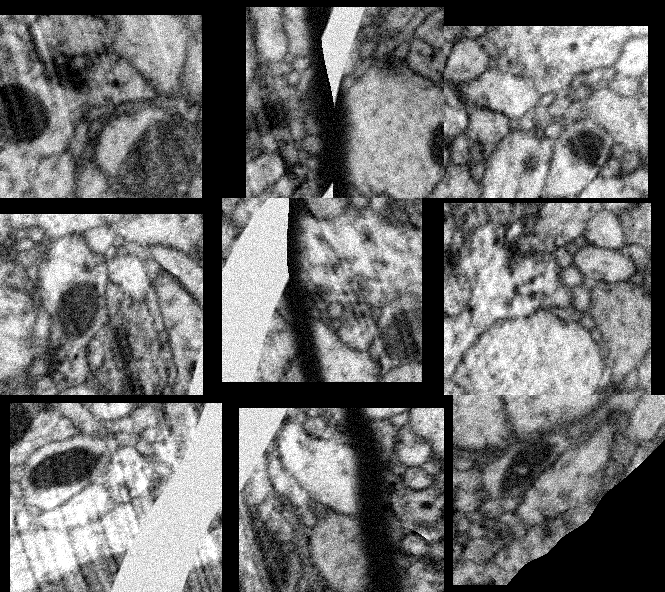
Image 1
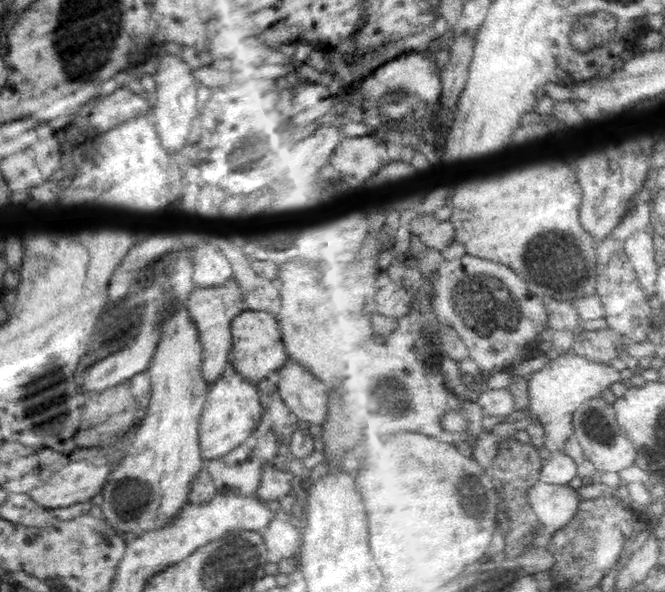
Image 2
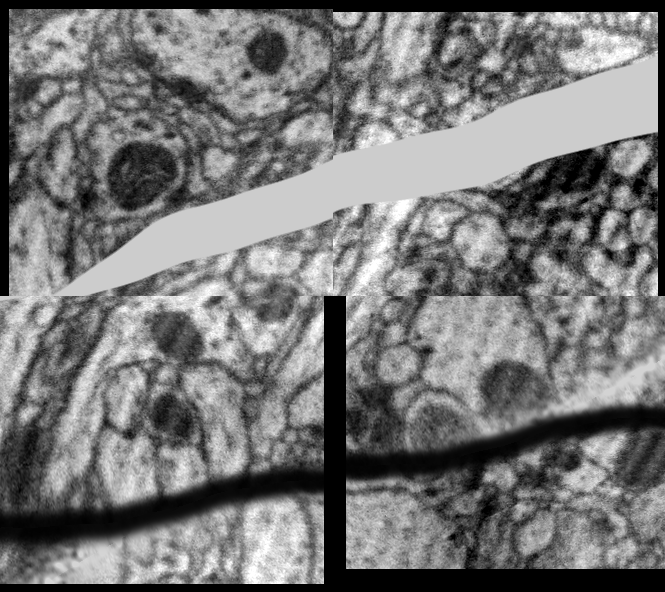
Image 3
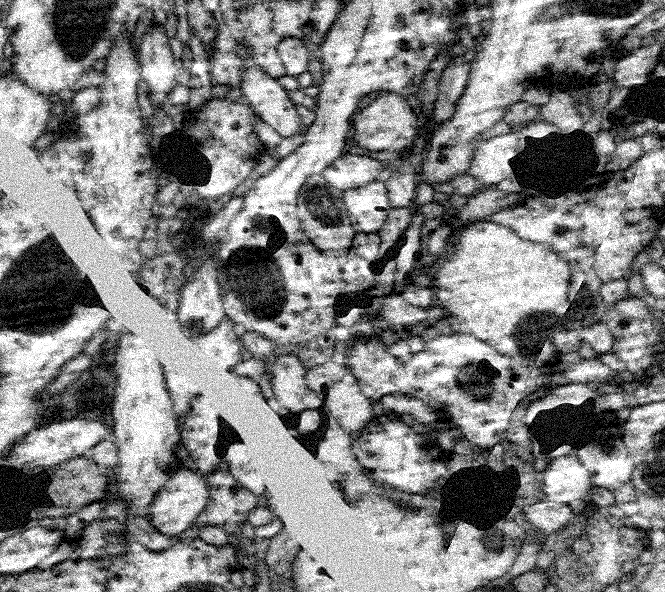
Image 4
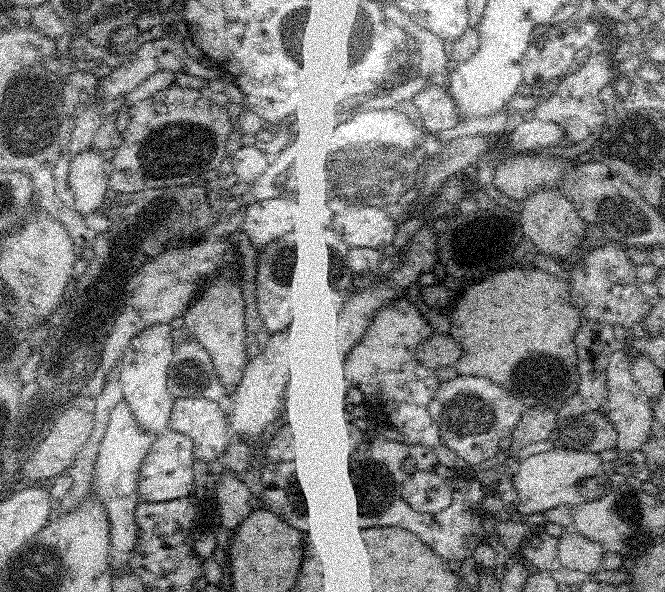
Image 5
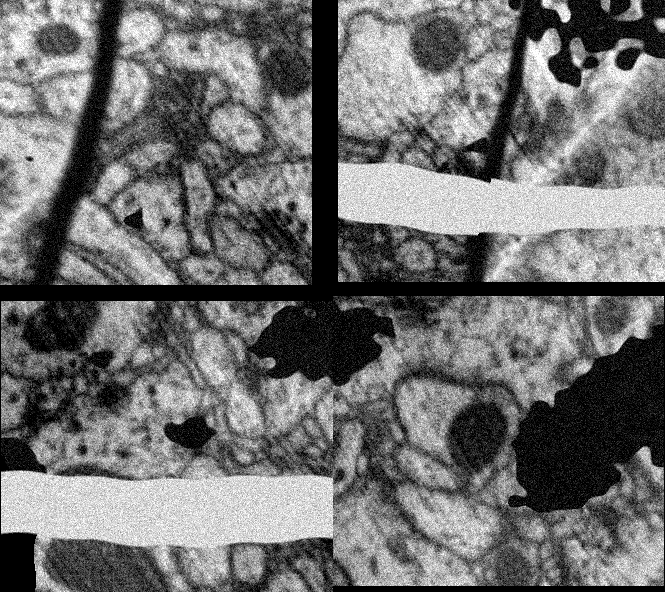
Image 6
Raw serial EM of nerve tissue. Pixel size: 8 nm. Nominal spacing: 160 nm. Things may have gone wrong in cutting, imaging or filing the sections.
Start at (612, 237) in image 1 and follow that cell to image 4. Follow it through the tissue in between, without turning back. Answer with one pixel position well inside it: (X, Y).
(550, 517)

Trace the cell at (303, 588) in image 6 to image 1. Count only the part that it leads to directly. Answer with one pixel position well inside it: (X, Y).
(255, 176)

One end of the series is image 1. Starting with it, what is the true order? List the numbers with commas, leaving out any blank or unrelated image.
1, 5, 3, 2, 4, 6

